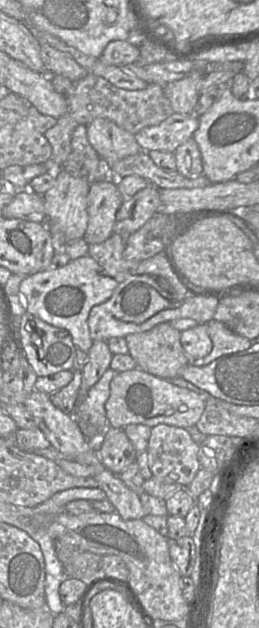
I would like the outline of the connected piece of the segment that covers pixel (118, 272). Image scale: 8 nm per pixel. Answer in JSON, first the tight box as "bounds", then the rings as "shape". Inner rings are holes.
{"bounds":[88,234,141,283],"shape":[[[113,234],[104,242],[88,245],[88,255],[92,257],[111,278],[118,283],[129,276],[136,275],[136,269],[141,261],[129,261],[124,258],[124,238],[119,234]]]}

